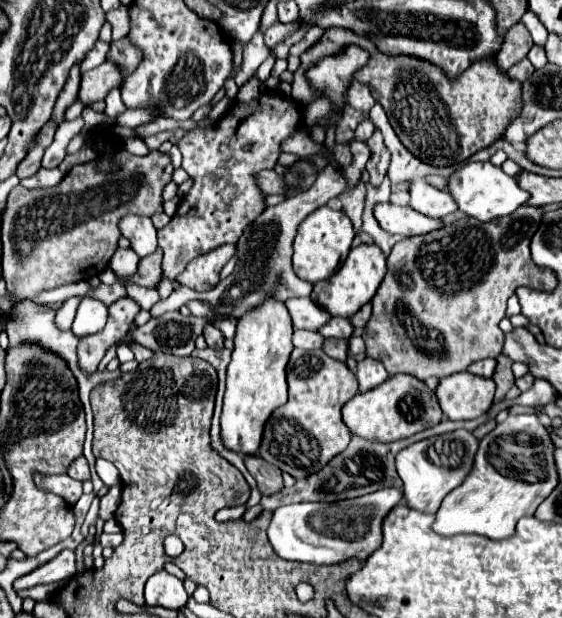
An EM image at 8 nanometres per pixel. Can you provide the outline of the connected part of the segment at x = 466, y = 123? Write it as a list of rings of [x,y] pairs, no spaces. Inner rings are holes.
[[[344,27],[324,29],[324,37],[300,55],[302,67],[294,73],[292,81],[292,99],[298,105],[306,105],[316,97],[314,89],[304,79],[304,71],[320,57],[338,53],[348,43],[356,43],[370,51],[370,61],[356,73],[356,79],[370,87],[374,99],[384,107],[390,125],[406,149],[426,163],[452,165],[468,159],[472,153],[496,141],[508,121],[512,121],[520,111],[520,83],[508,77],[508,73],[500,73],[494,55],[472,63],[460,77],[448,79],[438,65],[420,61],[420,57],[388,57],[380,53],[372,41],[360,39],[360,35]]]

